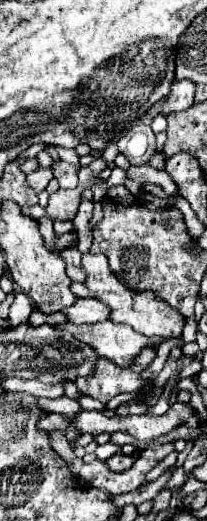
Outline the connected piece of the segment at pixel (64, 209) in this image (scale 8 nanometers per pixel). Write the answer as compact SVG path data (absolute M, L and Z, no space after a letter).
M80 183L75 189L59 189L53 195L49 195L47 207L41 207L39 204L29 207L22 207L24 215L41 219L49 217L53 221L73 221L77 215L77 207L81 203L81 191L90 188L89 183Z

